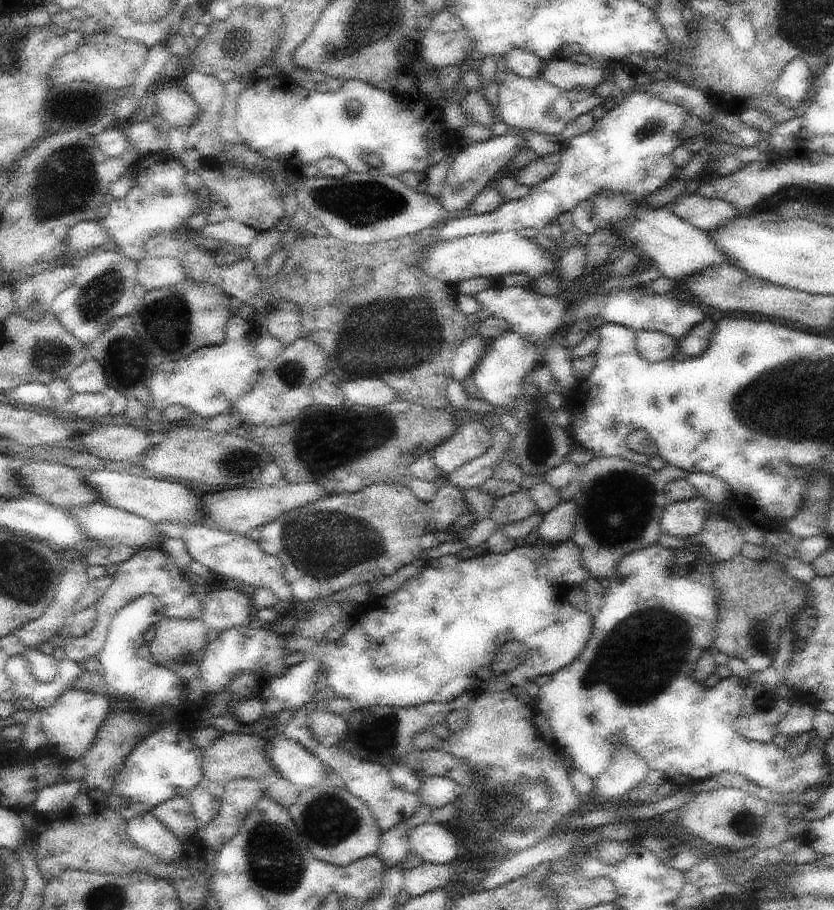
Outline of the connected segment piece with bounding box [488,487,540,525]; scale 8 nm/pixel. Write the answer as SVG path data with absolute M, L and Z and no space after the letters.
M528 487L497 498L488 517L499 525L509 525L526 520L534 511L540 510L532 500Z

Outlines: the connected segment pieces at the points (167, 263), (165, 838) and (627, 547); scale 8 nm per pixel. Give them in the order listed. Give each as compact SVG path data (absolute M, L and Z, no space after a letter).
M144 255L137 266L137 284L147 291L176 286L186 279L182 261L176 257L152 258Z
M152 813L136 815L127 820L127 833L139 847L150 851L160 862L175 863L183 853L179 838Z
M618 455L594 457L586 465L582 488L576 497L578 510L571 539L582 552L583 562L586 563L586 568L592 577L598 580L610 580L623 556L658 543L662 534L661 516L665 506L670 503L665 493L666 484L678 476L686 476L686 472L678 470L678 467L672 468L672 465L664 466L660 472L656 472L648 465L640 466Z

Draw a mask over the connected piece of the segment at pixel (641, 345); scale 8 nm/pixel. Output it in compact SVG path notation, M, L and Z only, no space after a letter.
M637 330L637 349L640 356L651 363L672 359L678 350L679 341L663 332Z

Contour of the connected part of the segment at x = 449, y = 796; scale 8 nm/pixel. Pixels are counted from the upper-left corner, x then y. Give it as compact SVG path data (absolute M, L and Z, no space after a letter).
M433 775L424 777L418 796L422 804L426 803L430 808L440 808L461 798L465 791L451 778Z

